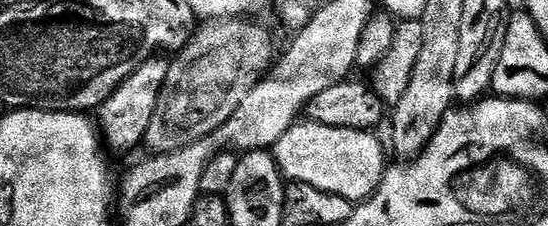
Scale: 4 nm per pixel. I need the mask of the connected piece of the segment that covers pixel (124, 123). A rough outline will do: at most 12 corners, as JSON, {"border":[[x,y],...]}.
{"border":[[152,55],[104,99],[108,150],[144,144],[171,61]]}

